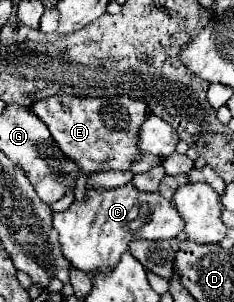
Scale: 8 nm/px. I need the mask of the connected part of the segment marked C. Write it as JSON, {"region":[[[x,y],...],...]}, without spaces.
{"region":[[[132,184],[116,190],[86,192],[82,204],[72,204],[66,212],[52,214],[52,226],[58,230],[62,252],[72,266],[88,274],[112,270],[120,254],[128,250],[128,244],[138,238],[146,240],[174,240],[184,230],[174,204],[162,198],[158,192],[138,192]]]}

